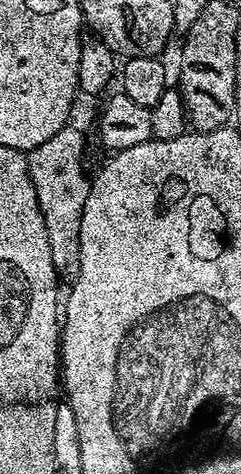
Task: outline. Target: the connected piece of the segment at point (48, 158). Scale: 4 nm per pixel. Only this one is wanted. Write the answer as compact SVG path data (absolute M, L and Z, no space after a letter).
M73 127L59 130L43 146L35 146L27 153L31 182L47 226L47 242L51 242L51 262L65 282L73 281L79 274L79 230L83 226L83 206L87 206L91 183L90 173L85 173L85 136Z

